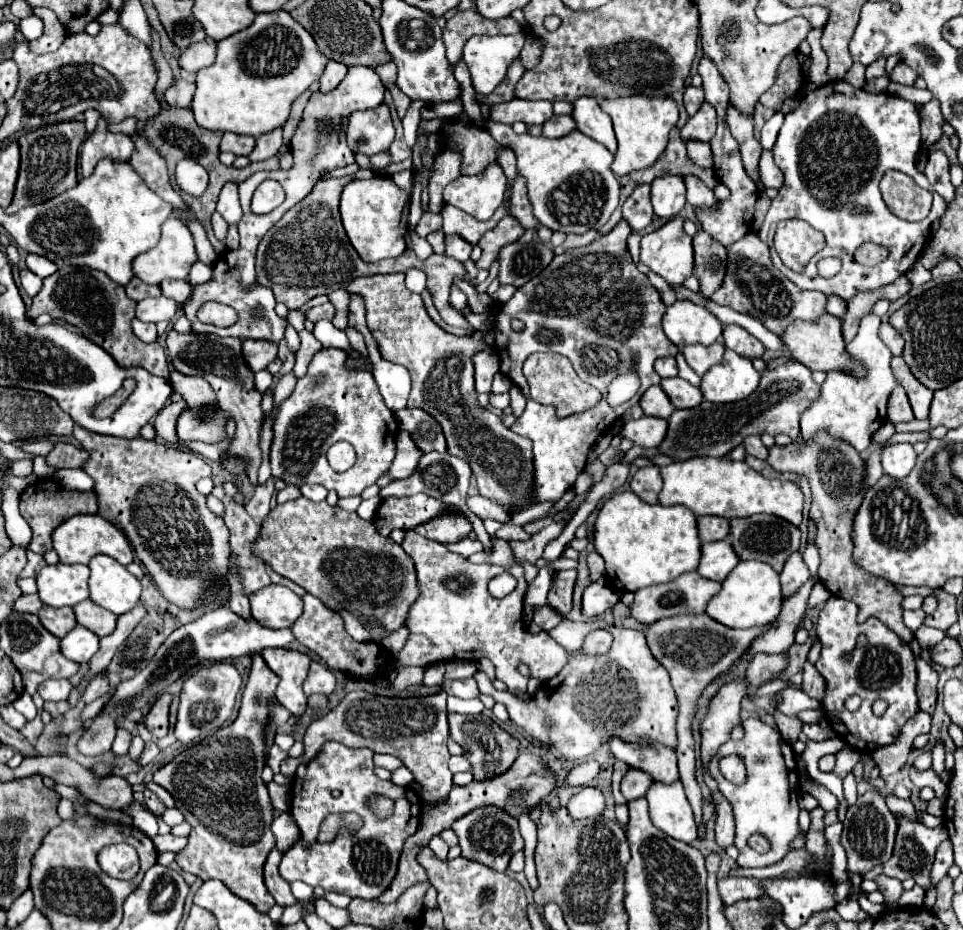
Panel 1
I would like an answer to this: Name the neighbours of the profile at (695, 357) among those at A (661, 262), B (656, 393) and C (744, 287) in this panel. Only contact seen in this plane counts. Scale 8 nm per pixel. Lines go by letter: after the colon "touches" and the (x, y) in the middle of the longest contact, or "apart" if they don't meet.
A: apart
B: apart
C: apart

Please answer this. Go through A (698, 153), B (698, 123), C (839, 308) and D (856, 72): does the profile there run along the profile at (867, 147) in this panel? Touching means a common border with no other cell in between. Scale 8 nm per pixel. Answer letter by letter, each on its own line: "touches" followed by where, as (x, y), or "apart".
A: apart
B: apart
C: touches (838, 296)
D: touches (852, 84)

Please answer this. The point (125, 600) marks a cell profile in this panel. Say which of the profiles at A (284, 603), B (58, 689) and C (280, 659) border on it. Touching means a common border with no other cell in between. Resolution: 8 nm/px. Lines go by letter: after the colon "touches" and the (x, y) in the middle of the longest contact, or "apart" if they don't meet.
A: apart
B: apart
C: apart

